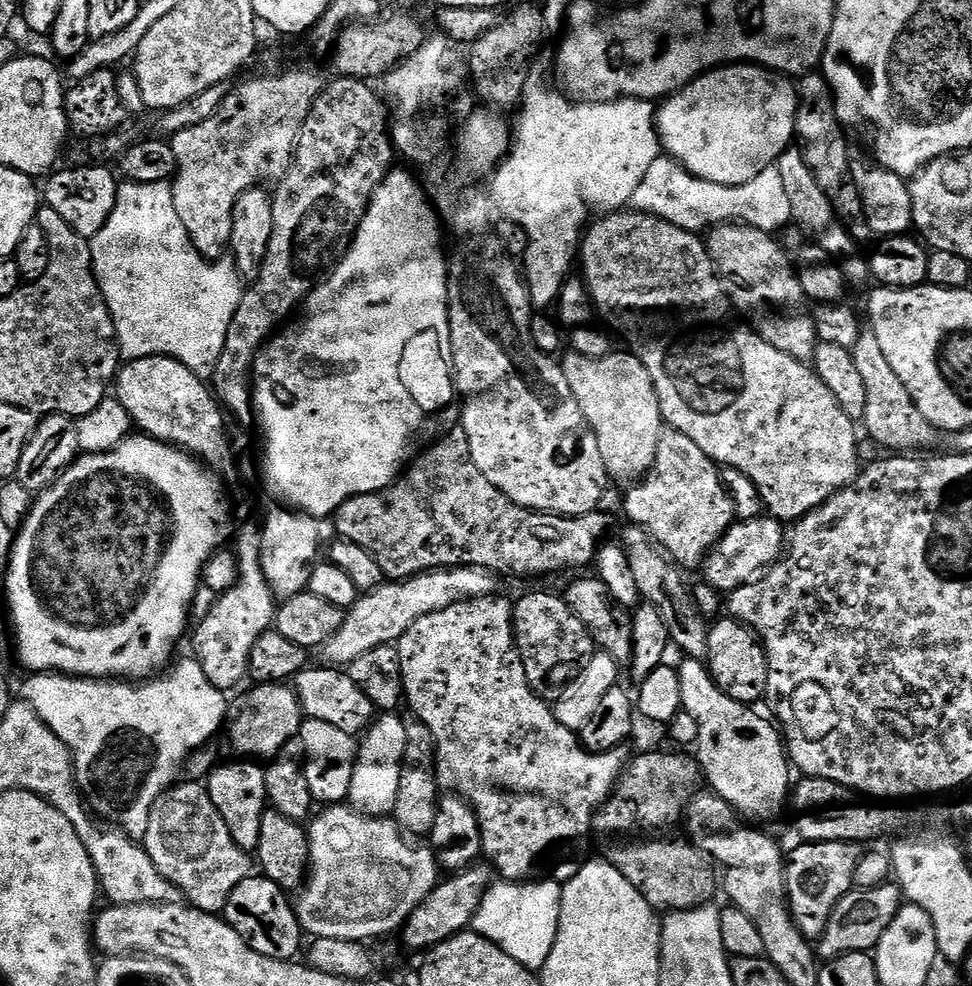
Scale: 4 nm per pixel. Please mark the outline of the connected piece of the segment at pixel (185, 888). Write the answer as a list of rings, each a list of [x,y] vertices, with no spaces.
[[[181,782],[157,798],[150,810],[150,822],[146,826],[142,847],[154,862],[158,874],[169,880],[181,897],[200,912],[223,913],[230,894],[234,894],[234,886],[238,886],[238,882],[248,877],[254,868],[249,853],[243,852],[234,838],[230,838],[230,830],[226,830],[222,814],[218,814],[214,802],[210,802],[207,787],[200,782]]]

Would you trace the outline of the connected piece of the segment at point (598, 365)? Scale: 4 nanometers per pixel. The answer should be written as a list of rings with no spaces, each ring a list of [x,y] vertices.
[[[613,350],[606,358],[591,360],[580,356],[577,352],[569,351],[568,357],[562,360],[564,377],[570,386],[572,396],[584,415],[584,421],[596,435],[598,450],[602,454],[605,473],[616,480],[636,482],[648,475],[656,457],[656,447],[660,441],[660,434],[665,427],[664,418],[660,414],[658,396],[652,386],[650,374],[642,362],[631,351],[619,352]]]

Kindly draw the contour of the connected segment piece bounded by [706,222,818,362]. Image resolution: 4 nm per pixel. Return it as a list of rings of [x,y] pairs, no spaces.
[[[739,222],[715,225],[706,236],[708,253],[716,266],[717,273],[722,277],[724,290],[732,302],[733,309],[762,339],[770,342],[770,346],[782,350],[782,354],[793,356],[795,360],[808,362],[811,361],[818,343],[816,321],[809,315],[810,304],[800,285],[800,278],[793,261],[791,264],[787,254],[772,240],[775,239],[769,233],[749,228],[748,225]]]

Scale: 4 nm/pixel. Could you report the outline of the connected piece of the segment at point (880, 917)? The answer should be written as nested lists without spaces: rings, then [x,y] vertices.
[[[889,882],[865,892],[847,892],[834,906],[826,930],[818,941],[818,956],[821,961],[836,960],[851,952],[871,953],[876,943],[886,934],[886,926],[894,922],[902,907],[902,893],[895,883]]]

